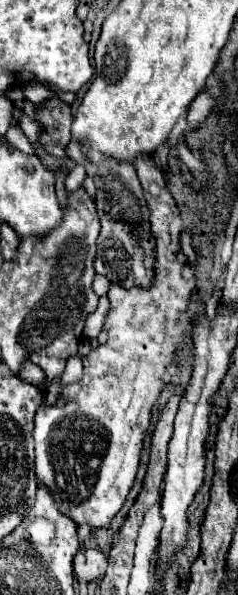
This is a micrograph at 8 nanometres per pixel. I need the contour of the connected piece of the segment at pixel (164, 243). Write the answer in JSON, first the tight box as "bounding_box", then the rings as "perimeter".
{"bounding_box":[34,155,196,527],"perimeter":[[[140,155],[138,159],[134,159],[134,167],[150,209],[150,231],[154,231],[156,239],[154,283],[150,283],[148,289],[132,287],[130,291],[126,291],[126,287],[118,287],[116,283],[110,285],[110,309],[104,323],[104,329],[108,331],[108,341],[104,345],[98,345],[84,357],[84,377],[80,381],[64,385],[54,405],[42,403],[38,407],[34,427],[38,483],[50,489],[54,501],[64,515],[68,515],[76,523],[88,523],[92,527],[106,527],[124,505],[140,463],[142,439],[150,427],[152,405],[160,403],[160,395],[164,391],[164,383],[158,377],[174,363],[174,351],[182,349],[184,343],[190,343],[188,303],[196,281],[194,269],[180,249],[180,209],[166,189],[164,173],[156,167],[152,155]]]}

